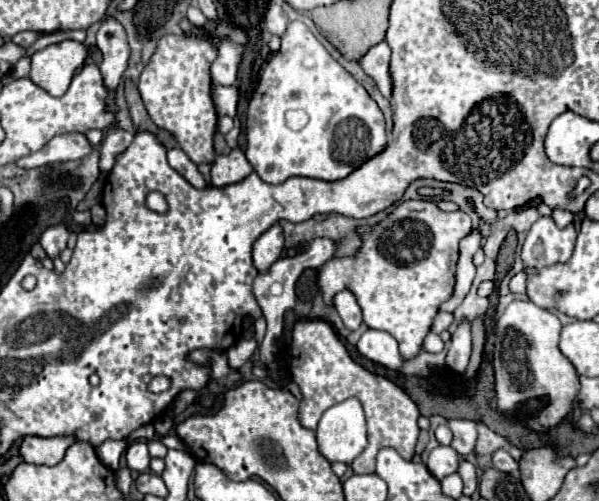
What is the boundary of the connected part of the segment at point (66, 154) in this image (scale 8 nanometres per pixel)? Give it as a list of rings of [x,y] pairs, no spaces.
[[[63,134],[63,136],[55,136],[39,152],[17,160],[17,166],[21,168],[53,166],[53,164],[61,164],[67,160],[79,160],[91,154],[91,150],[93,146],[85,138],[85,134]]]

